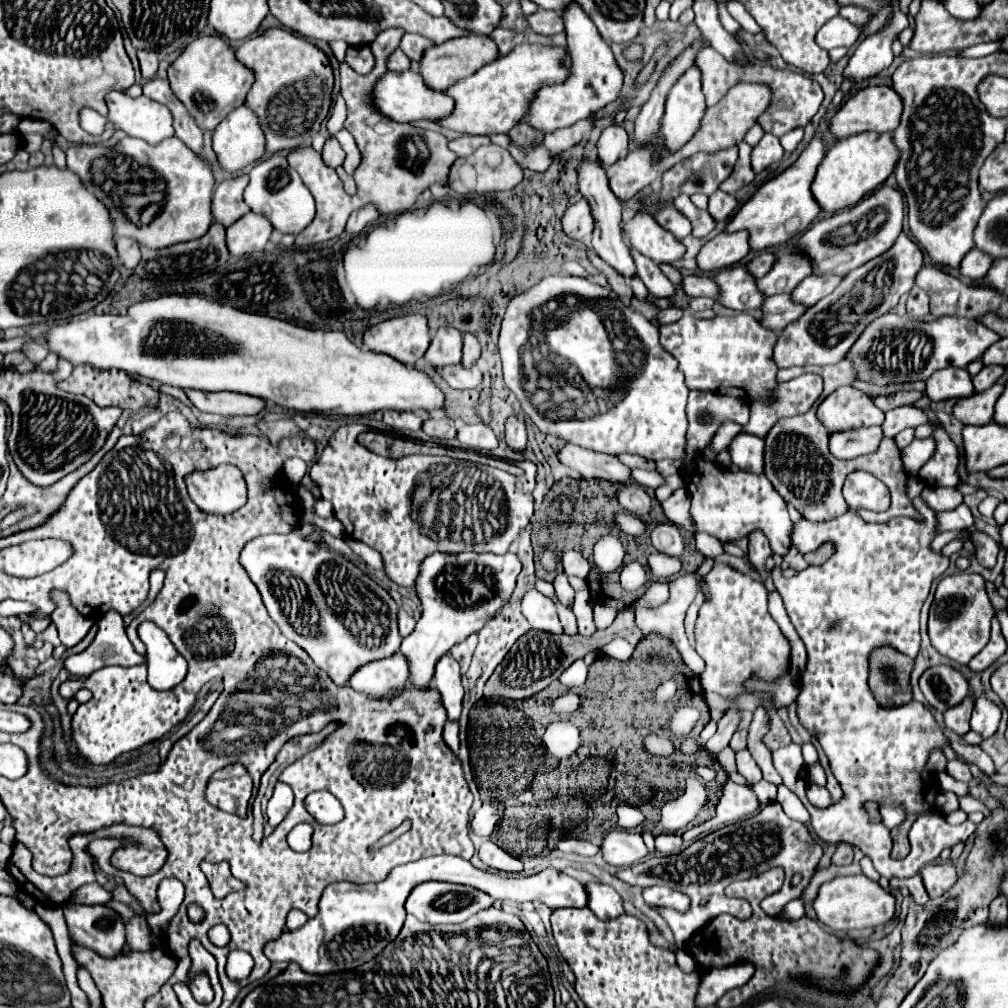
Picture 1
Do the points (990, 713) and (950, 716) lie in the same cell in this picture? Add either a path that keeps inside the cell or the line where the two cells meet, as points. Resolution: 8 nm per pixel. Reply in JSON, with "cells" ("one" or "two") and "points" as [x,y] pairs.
{"cells":"two","points":[[971,729],[969,721],[971,720],[971,715],[974,709],[975,697]]}

